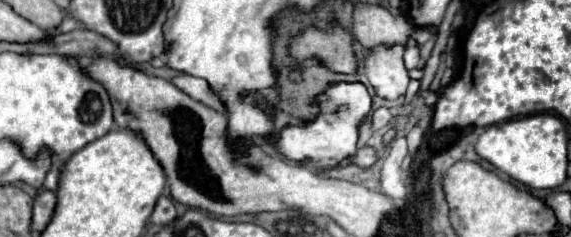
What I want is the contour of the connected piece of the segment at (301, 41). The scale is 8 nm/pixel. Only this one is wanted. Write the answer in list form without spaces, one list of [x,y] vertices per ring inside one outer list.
[[[333,27],[327,33],[315,31],[315,29],[305,31],[303,35],[293,39],[293,53],[299,61],[317,55],[333,71],[341,71],[341,73],[355,71],[355,57],[351,53],[351,37],[339,27]]]

